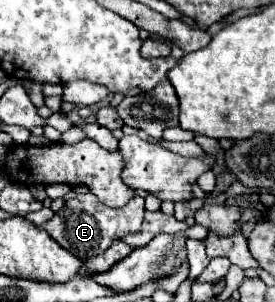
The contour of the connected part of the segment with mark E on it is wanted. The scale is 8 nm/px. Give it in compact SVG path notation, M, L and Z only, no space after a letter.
M82 193L76 199L66 201L66 205L46 223L40 225L40 229L48 231L48 235L66 251L76 255L80 261L86 261L90 257L96 257L104 253L116 239L124 237L126 233L136 233L142 225L144 217L144 199L134 197L124 207L112 209L102 205L92 193Z

